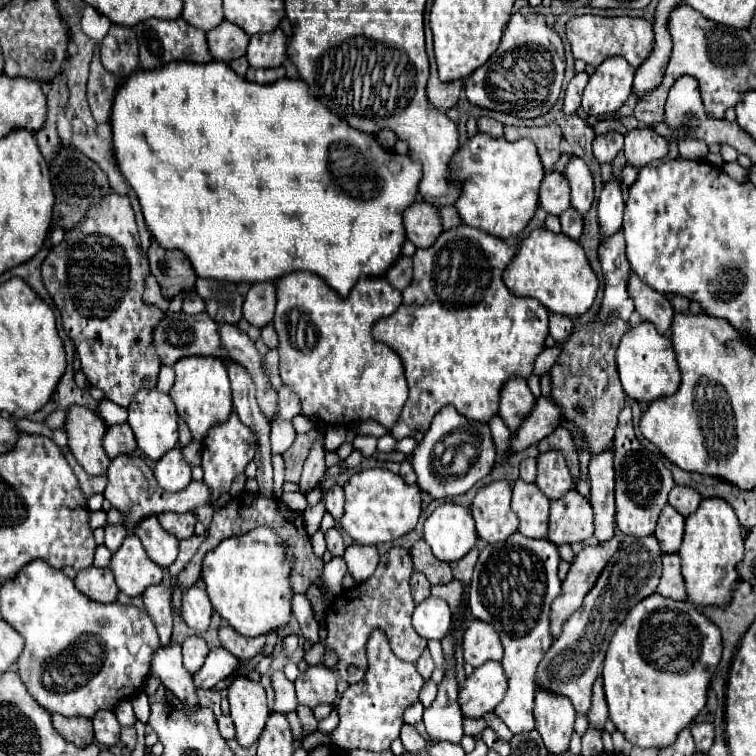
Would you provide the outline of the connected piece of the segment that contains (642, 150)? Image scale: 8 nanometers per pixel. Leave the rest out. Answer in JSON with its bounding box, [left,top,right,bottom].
[624,128,668,168]

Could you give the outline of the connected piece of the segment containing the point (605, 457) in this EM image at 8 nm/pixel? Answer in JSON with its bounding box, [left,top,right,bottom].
[590,452,614,542]

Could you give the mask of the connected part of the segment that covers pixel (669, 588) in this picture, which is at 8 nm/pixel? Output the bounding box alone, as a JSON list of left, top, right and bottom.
[658,554,686,600]

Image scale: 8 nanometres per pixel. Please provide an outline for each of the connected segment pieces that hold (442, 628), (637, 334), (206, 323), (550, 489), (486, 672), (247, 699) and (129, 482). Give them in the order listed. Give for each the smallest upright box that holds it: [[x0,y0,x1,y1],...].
[[412,596,452,640],[616,322,680,404],[152,312,230,366],[536,450,572,498],[458,660,508,718],[228,676,270,746],[104,454,212,530]]

